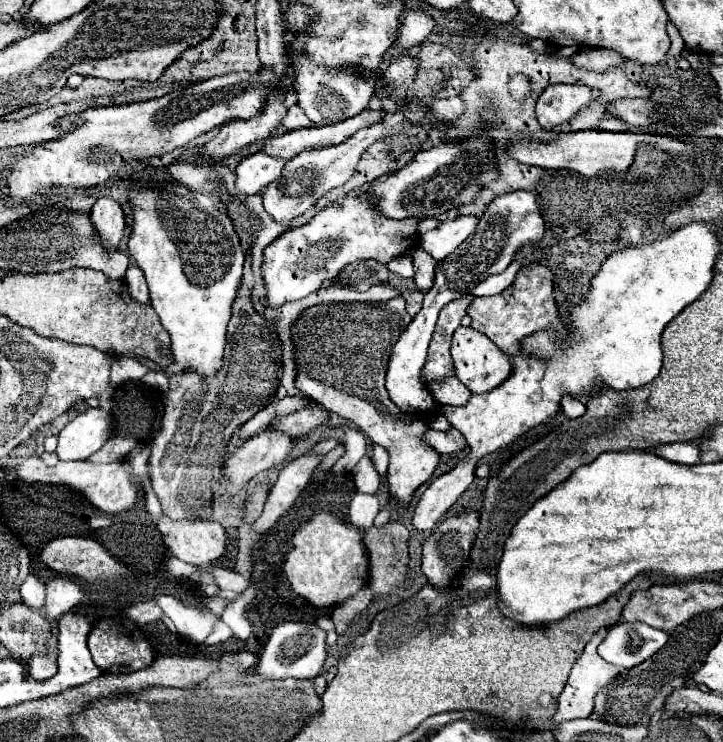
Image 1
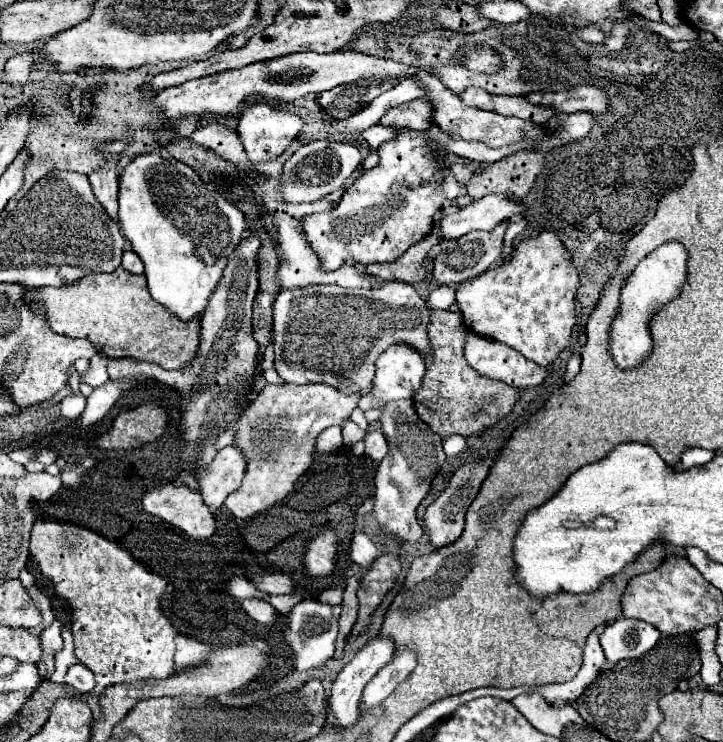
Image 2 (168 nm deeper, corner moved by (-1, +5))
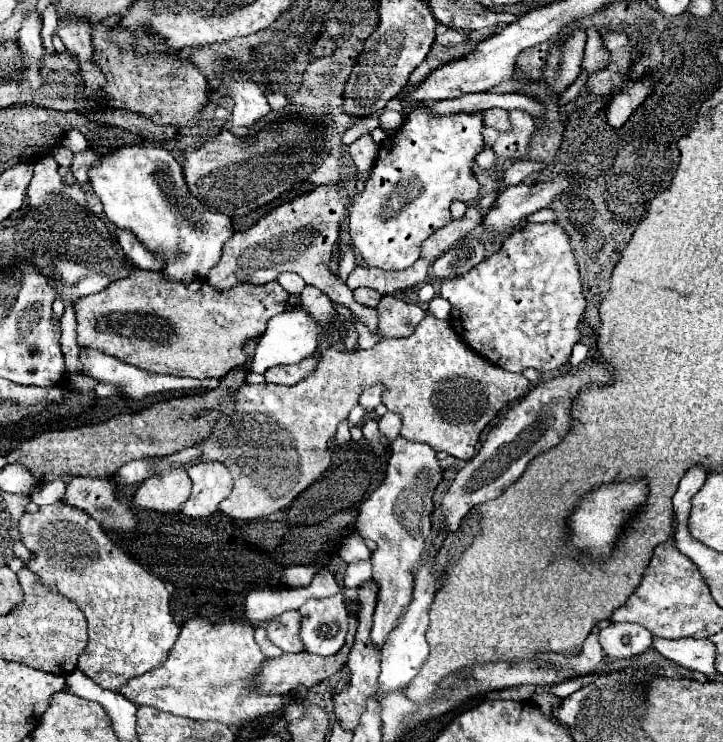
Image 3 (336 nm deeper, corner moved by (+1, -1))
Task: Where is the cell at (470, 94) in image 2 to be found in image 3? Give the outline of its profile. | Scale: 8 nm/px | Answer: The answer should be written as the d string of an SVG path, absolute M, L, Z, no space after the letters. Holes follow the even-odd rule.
M490 108L484 112L484 122L486 126L492 126L500 132L508 132L510 130L510 120L508 120L510 112L502 110L502 108Z

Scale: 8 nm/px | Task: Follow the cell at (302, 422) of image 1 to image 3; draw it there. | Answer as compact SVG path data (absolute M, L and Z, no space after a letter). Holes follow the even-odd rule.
M426 314L414 334L408 338L384 338L374 348L358 350L354 354L338 348L326 348L318 358L316 370L294 386L276 386L268 382L258 386L240 386L234 396L234 414L218 416L212 434L202 440L202 454L198 462L220 462L228 468L234 480L234 488L230 496L220 502L220 510L234 520L248 520L286 508L330 466L332 458L328 442L334 438L338 422L348 418L350 410L358 404L362 388L374 384L382 384L386 388L384 404L388 410L402 416L402 438L428 444L436 452L444 450L460 460L470 460L476 454L480 432L508 402L522 398L530 386L522 374L510 374L488 360L482 360L482 356L478 356L460 340L454 328L450 328L448 320L438 320L432 314Z

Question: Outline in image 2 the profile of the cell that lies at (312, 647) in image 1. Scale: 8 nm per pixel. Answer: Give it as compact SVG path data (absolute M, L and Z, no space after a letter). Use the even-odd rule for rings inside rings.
M304 600L296 604L290 612L290 622L284 632L284 642L288 652L292 654L290 660L296 670L310 670L324 666L334 656L334 640L338 634L338 620L332 616L332 608L320 604L318 600Z

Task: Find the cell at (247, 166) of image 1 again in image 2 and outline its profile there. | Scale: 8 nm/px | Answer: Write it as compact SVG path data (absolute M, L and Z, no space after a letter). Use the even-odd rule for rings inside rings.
M254 104L248 110L244 110L238 120L238 136L242 140L242 146L244 146L248 160L252 164L276 160L290 146L290 142L296 138L296 134L300 134L302 122L304 120L300 116L296 116L292 112L276 110L268 104Z

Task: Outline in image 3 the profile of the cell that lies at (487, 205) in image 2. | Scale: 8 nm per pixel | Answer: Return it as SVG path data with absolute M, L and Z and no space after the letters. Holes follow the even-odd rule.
M556 177L538 184L516 184L506 188L494 206L488 210L484 218L484 228L508 234L510 230L518 228L520 220L528 218L530 214L548 208L557 195L569 187L567 177Z

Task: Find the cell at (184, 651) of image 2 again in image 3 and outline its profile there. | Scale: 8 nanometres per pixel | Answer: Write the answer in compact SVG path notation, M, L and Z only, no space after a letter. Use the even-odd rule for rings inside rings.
M194 616L184 622L166 662L128 680L120 694L136 706L146 704L174 716L240 726L266 714L278 714L286 706L282 694L260 694L254 690L254 676L258 676L262 662L264 654L254 640L254 626L240 620L210 622Z

